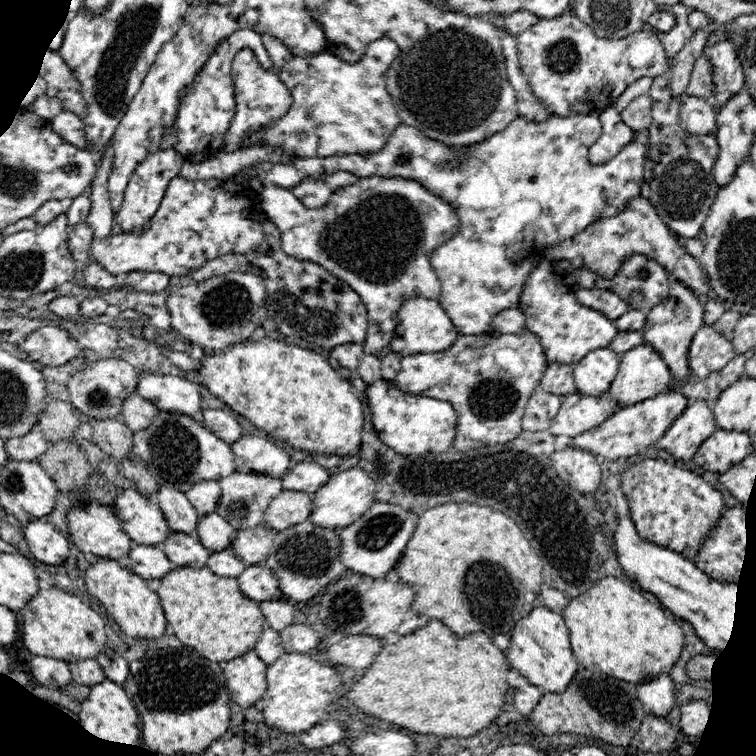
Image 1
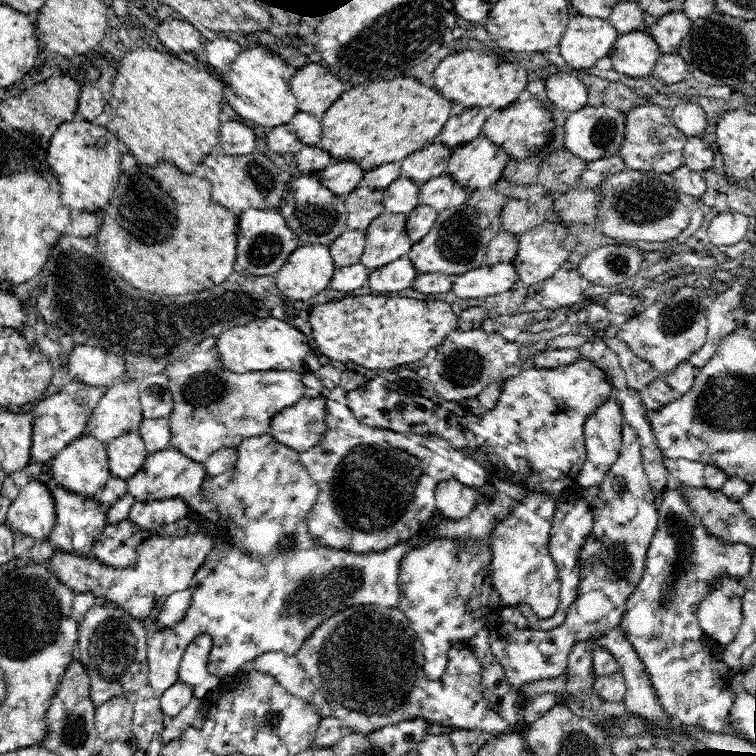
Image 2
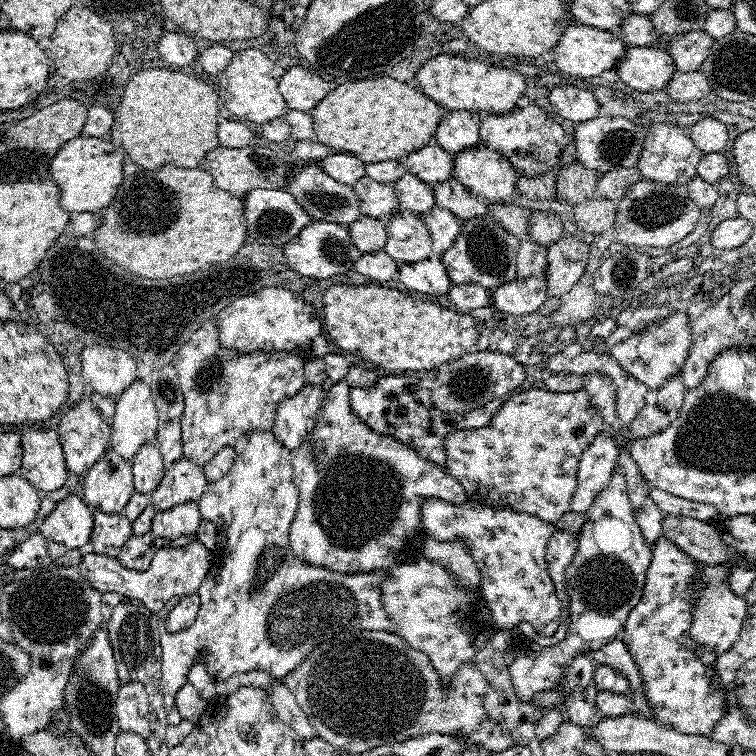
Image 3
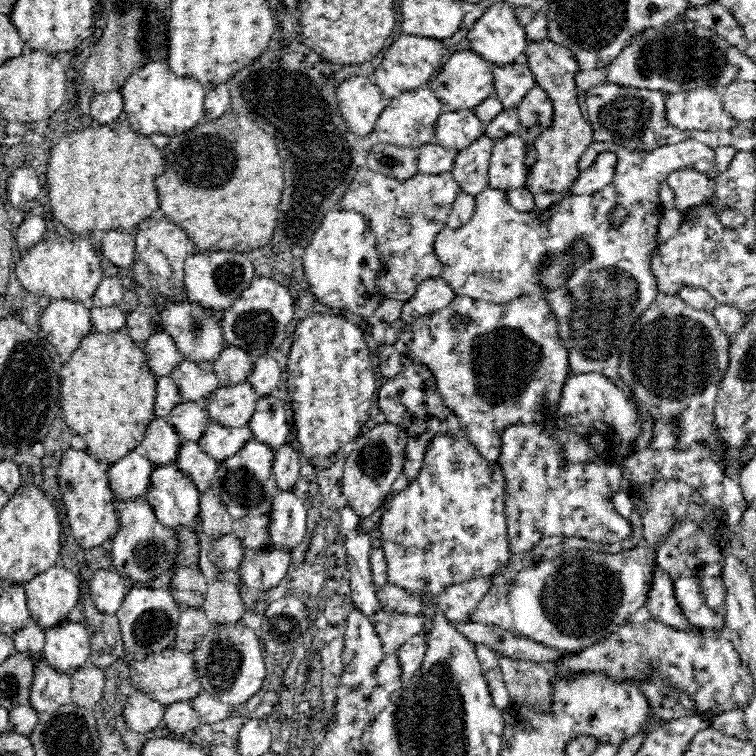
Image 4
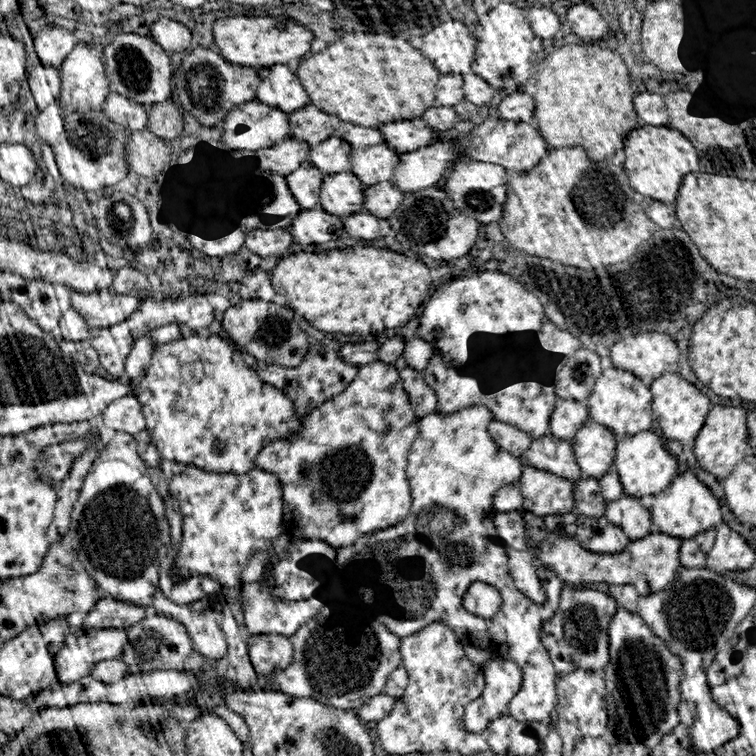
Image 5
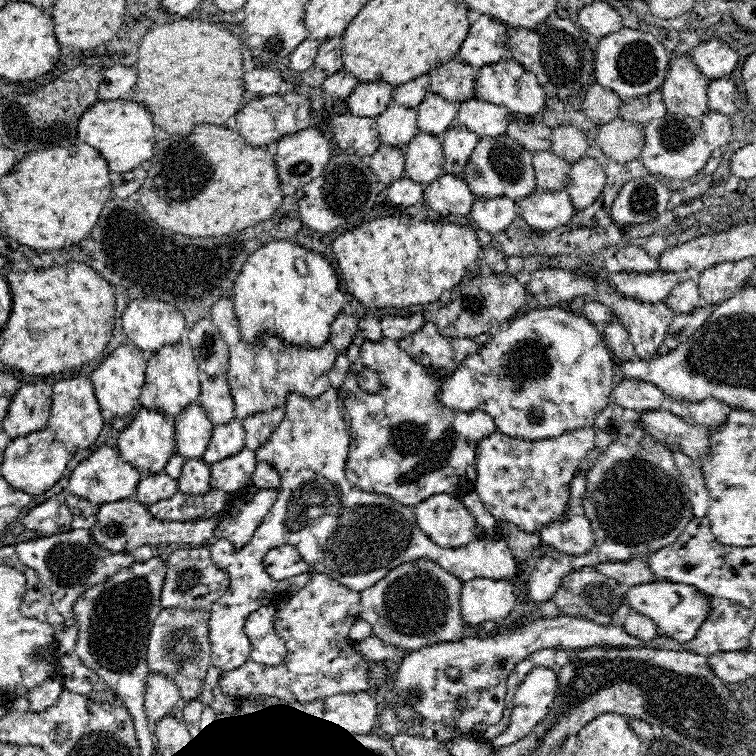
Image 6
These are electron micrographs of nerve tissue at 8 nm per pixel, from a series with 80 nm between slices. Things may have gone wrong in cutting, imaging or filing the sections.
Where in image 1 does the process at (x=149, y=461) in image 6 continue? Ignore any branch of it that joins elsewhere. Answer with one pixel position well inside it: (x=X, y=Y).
(x=641, y=374)

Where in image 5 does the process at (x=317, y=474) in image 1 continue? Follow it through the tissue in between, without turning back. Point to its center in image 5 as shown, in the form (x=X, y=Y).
(x=362, y=226)

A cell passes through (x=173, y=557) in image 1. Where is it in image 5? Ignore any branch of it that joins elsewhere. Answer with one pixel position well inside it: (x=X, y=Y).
(x=310, y=125)

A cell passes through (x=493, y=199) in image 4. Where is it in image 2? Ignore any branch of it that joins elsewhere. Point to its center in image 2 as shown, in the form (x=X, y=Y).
(x=260, y=587)

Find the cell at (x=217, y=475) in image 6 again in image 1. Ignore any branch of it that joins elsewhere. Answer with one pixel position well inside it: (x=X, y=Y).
(x=606, y=301)

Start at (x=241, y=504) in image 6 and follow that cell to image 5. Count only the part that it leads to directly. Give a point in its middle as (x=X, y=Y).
(x=524, y=561)

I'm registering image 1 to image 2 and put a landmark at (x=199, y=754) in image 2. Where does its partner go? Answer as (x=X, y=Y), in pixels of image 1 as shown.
(x=632, y=47)

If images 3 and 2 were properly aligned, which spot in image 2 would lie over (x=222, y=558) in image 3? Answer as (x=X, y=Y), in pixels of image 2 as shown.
(x=223, y=546)

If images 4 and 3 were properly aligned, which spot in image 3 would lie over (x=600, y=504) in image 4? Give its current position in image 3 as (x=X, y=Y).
(x=522, y=604)

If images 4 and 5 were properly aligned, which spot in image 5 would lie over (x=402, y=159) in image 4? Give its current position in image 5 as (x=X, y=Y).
(x=580, y=384)

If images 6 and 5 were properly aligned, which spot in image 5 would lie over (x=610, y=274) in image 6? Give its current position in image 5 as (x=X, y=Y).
(x=147, y=300)

